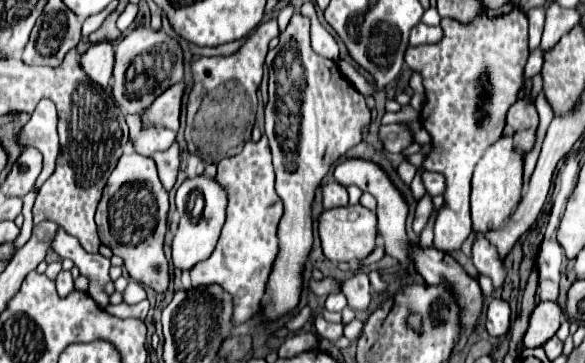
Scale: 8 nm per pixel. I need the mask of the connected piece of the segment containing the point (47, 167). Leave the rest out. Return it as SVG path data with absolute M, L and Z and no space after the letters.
M42 99L38 103L38 107L34 109L30 121L22 127L22 133L20 133L22 147L36 147L44 155L42 175L34 185L36 191L54 173L54 167L56 167L56 157L60 151L56 121L58 121L58 117L56 117L54 103L50 99Z

